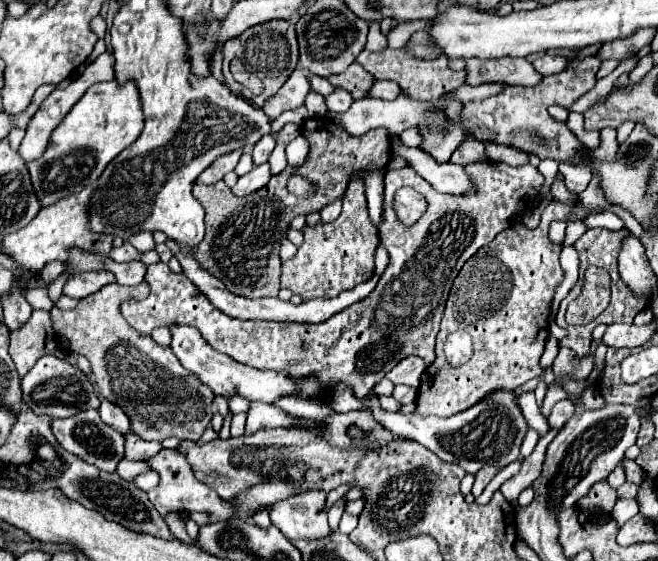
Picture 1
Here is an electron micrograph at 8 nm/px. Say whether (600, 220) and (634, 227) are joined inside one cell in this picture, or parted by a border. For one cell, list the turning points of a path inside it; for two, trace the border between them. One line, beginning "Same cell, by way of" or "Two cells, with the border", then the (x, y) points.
Two cells, with the border (603, 211), (614, 213), (614, 215), (620, 217), (620, 219), (624, 221), (624, 228)

